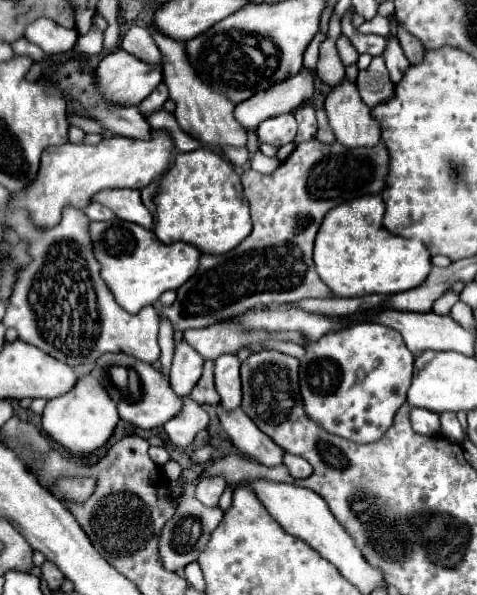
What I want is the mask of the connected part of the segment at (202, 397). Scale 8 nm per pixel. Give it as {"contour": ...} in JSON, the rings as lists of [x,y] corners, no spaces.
{"contour":[[[212,360],[204,362],[204,374],[194,386],[194,390],[190,392],[190,398],[196,400],[198,404],[218,404],[220,402],[220,396],[214,388],[214,362]]]}

